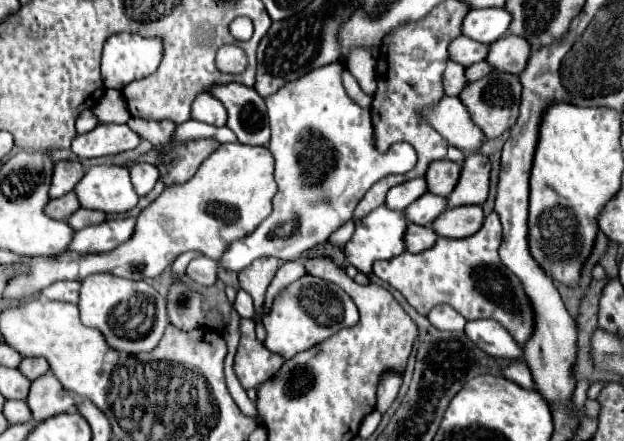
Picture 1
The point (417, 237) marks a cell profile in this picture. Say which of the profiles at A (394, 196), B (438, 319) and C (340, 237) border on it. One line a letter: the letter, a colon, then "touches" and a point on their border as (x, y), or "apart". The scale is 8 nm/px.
A: apart
B: apart
C: apart

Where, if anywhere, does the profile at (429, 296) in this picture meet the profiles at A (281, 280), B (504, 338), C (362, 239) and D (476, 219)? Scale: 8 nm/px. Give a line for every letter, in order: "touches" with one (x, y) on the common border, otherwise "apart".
A: apart
B: touches (502, 326)
C: touches (387, 259)
D: touches (464, 237)

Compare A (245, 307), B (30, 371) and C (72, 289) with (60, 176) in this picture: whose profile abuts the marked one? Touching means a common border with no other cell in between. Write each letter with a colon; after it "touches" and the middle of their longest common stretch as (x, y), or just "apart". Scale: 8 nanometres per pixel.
A: apart
B: apart
C: apart

